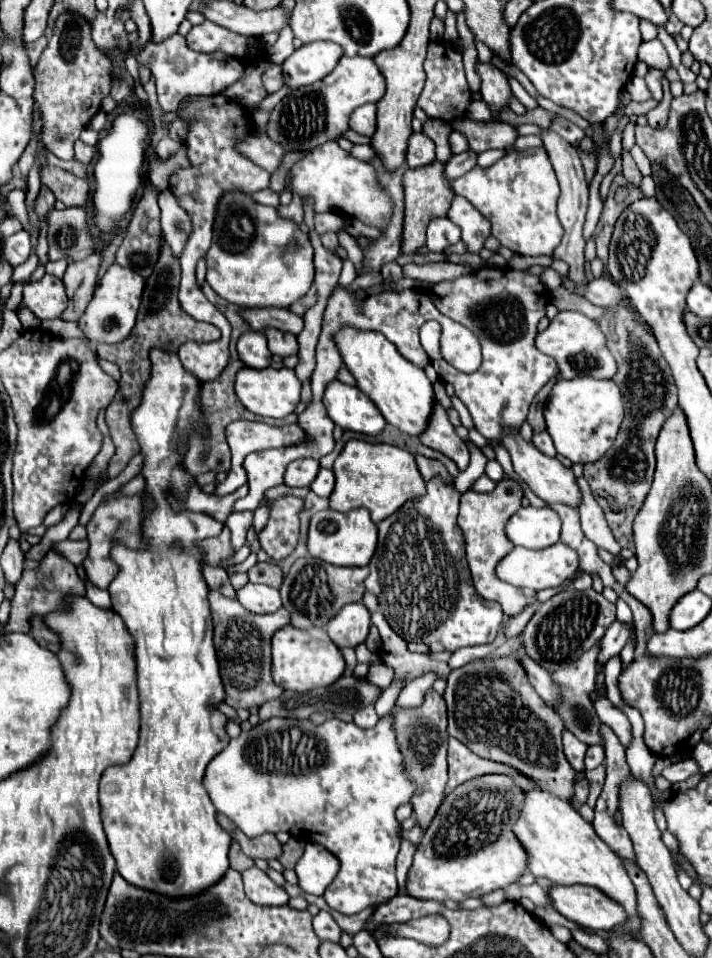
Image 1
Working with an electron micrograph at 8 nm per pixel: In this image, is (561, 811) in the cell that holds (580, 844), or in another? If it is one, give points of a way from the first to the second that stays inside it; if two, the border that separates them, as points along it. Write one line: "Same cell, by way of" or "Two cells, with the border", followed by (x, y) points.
Same cell, by way of (566, 829)

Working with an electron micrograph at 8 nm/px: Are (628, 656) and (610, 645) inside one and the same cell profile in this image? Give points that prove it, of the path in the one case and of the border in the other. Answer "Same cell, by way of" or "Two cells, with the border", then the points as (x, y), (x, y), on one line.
Two cells, with the border (620, 654), (625, 644), (627, 643), (627, 640), (629, 639), (629, 633), (631, 628)

